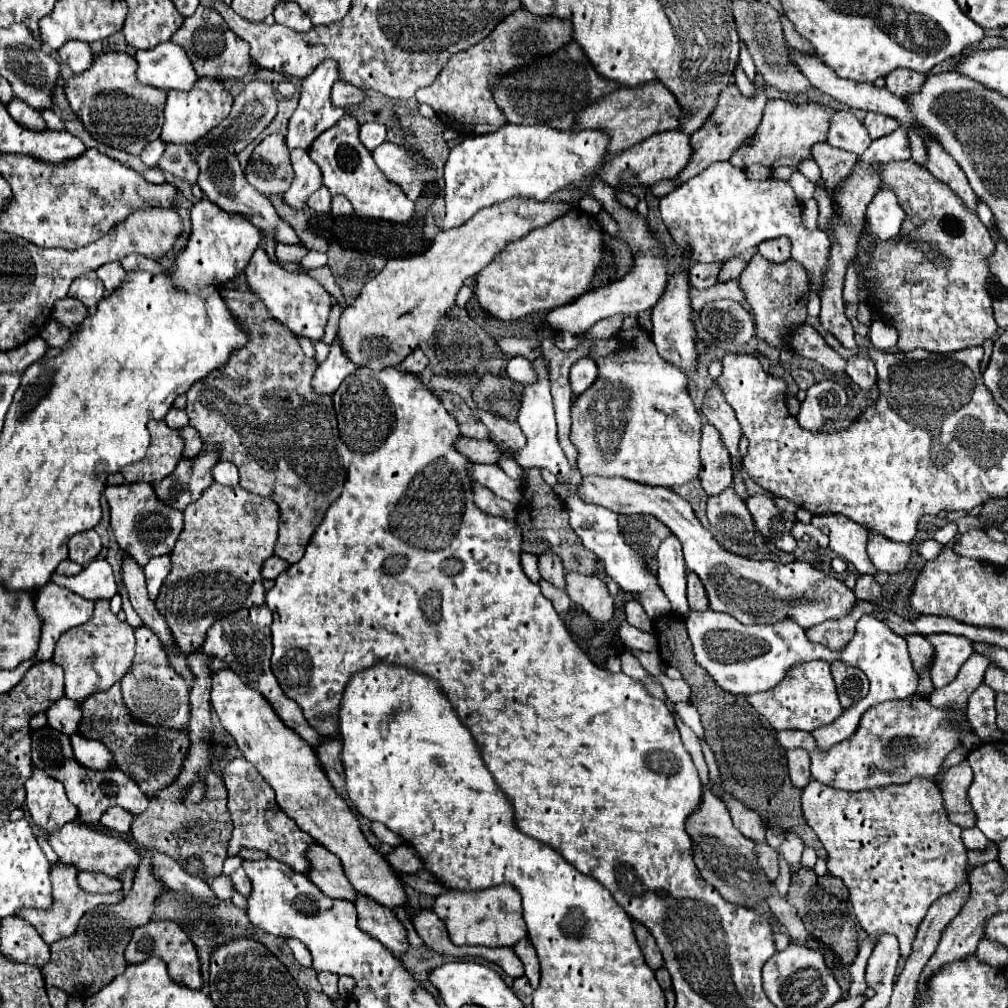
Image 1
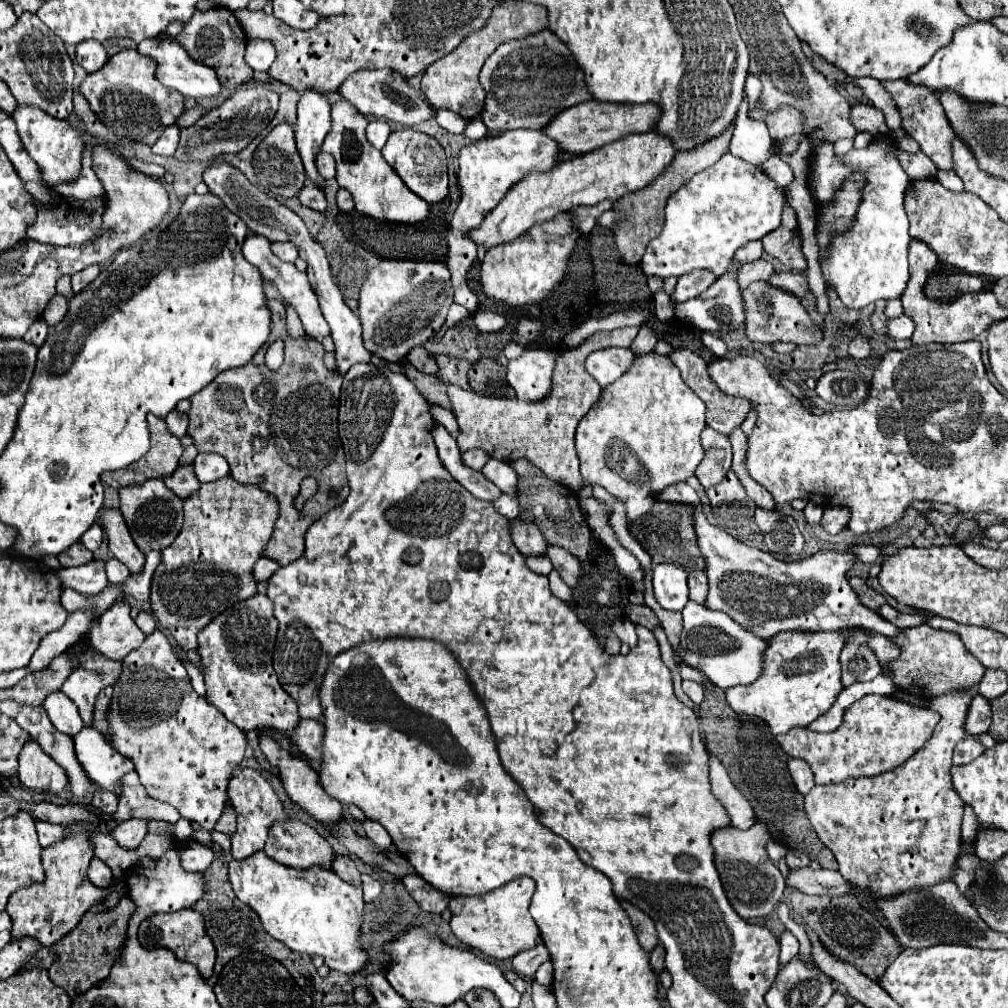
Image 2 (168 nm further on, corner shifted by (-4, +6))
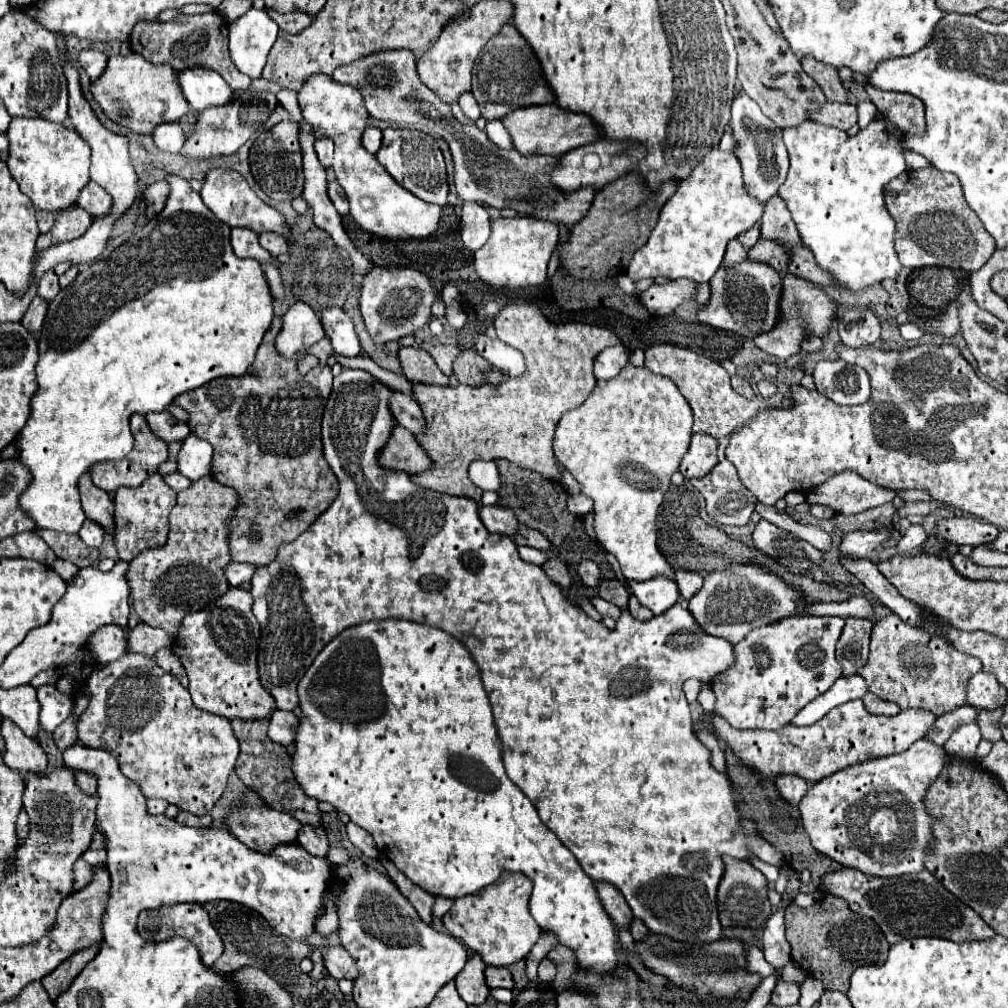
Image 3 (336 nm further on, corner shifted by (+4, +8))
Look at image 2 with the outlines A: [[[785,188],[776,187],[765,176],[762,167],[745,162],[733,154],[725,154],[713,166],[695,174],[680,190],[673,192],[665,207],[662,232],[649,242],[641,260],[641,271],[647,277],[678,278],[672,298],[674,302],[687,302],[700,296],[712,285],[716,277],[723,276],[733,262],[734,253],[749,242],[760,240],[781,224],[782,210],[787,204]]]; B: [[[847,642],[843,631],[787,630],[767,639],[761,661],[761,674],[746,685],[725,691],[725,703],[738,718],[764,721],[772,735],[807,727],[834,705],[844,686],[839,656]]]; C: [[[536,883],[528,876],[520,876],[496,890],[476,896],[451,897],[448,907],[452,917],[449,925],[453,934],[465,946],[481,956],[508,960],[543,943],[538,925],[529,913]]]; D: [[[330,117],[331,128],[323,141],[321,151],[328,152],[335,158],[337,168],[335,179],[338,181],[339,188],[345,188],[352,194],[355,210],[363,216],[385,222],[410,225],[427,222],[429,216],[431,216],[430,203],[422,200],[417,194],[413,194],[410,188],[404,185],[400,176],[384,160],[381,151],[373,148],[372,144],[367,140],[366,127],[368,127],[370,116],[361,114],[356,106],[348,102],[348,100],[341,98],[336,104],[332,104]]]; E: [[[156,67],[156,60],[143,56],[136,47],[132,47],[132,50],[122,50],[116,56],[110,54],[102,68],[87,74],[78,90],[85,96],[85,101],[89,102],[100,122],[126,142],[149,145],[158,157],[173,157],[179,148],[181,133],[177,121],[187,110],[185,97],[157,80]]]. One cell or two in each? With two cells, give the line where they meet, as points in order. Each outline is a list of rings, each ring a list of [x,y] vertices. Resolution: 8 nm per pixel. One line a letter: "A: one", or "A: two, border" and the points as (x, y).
A: two, border (716, 276), (706, 269), (695, 268), (678, 278)
B: one
C: one
D: one
E: two, border (176, 125), (169, 125), (150, 148)

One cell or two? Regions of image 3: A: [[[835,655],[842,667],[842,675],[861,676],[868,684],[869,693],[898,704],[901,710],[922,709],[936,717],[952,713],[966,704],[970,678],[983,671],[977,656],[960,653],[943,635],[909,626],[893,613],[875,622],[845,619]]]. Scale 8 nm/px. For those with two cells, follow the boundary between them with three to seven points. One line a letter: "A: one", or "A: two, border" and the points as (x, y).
A: two, border (874, 622), (869, 638), (867, 662), (859, 674)

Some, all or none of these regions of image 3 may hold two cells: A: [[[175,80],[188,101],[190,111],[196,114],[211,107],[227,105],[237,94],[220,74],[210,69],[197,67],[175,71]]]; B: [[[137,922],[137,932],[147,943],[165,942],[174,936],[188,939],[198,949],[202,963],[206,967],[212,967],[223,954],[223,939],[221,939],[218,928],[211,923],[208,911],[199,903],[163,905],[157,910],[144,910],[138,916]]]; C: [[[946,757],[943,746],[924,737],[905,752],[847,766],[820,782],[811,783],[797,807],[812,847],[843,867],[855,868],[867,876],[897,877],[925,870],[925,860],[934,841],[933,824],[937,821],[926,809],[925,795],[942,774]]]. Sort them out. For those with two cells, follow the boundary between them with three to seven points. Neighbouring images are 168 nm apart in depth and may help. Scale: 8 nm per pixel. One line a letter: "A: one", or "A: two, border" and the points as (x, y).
A: one
B: one
C: one

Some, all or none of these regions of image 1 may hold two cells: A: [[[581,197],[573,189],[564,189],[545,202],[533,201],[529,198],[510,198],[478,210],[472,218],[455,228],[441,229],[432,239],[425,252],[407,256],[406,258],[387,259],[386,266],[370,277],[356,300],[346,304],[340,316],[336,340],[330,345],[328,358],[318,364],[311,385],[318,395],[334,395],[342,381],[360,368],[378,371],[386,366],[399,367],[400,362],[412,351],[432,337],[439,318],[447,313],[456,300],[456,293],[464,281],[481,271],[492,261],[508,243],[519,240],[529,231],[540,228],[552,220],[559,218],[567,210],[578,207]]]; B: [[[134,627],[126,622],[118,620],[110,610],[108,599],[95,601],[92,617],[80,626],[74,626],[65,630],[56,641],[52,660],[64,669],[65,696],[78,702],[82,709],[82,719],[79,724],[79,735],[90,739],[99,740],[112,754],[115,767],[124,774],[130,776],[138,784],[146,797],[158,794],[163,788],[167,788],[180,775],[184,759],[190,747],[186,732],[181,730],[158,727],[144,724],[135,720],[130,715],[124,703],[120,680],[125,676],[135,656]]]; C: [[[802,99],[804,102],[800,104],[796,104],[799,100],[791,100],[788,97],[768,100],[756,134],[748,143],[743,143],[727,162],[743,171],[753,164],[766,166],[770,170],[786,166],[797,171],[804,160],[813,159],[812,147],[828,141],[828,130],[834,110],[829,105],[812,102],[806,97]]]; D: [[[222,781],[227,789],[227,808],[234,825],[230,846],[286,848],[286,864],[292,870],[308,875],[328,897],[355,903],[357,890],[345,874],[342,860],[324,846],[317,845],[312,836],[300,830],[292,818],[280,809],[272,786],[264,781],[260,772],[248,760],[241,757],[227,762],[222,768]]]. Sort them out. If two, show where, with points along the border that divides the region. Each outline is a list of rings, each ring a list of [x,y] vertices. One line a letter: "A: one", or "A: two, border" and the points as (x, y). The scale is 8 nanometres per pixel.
A: two, border (336, 339), (343, 353), (356, 367)
B: two, border (118, 683), (115, 682), (104, 691), (91, 693), (79, 703)
C: one
D: two, border (316, 845), (306, 855), (311, 862), (310, 872), (307, 874)

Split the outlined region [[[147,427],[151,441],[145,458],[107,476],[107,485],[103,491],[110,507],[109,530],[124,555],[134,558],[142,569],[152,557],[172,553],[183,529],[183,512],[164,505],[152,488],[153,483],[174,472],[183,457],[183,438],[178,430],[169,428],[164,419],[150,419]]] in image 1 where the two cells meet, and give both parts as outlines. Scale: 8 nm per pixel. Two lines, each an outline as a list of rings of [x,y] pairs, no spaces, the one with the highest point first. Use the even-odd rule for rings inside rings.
[[[163,420],[147,422],[151,441],[145,458],[107,476],[107,485],[156,483],[174,472],[183,457],[183,438]]]
[[[136,482],[133,484],[106,485],[103,495],[108,500],[110,511],[110,532],[124,555],[136,560],[145,569],[152,557],[172,553],[178,535],[183,529],[183,512],[170,508],[158,500],[152,484]]]

